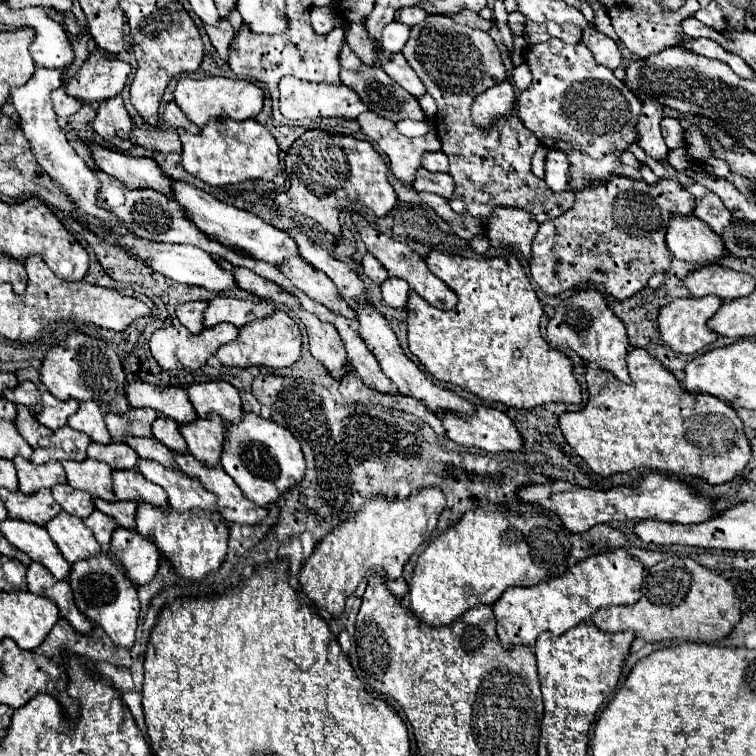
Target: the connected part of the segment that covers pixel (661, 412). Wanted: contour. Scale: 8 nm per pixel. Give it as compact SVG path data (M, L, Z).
M643 348L627 354L631 384L619 382L597 364L585 364L589 400L579 412L559 416L567 444L599 476L633 468L675 476L699 476L709 484L733 480L751 460L749 440L735 410L709 394L691 394Z

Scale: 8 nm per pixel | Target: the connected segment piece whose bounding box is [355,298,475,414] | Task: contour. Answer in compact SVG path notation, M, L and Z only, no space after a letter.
M357 298L357 306L355 306L355 312L357 312L357 320L359 320L359 336L363 338L363 342L367 344L367 348L373 352L373 356L377 358L383 374L399 388L399 392L403 394L409 394L417 400L421 400L427 410L431 412L445 412L445 410L451 410L451 412L461 412L461 414L473 414L473 404L469 404L465 398L457 396L453 390L449 390L447 386L441 386L441 384L435 384L431 378L427 378L425 372L419 370L419 366L415 362L411 362L405 352L401 350L399 342L397 342L397 336L393 334L393 330L389 328L387 320L363 298Z

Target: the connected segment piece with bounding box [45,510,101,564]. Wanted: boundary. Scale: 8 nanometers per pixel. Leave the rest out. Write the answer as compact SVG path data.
M61 510L45 524L45 528L69 564L97 556L101 552L101 546L97 544L93 532L77 516Z

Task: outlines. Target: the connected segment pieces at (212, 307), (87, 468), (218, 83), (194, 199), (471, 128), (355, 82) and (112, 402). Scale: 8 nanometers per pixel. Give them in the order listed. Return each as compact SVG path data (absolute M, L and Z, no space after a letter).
M217 296L209 300L209 306L203 316L203 324L217 326L221 322L229 322L237 328L263 318L271 316L275 312L275 302L271 300L261 300L261 302L249 302L249 300L239 300L239 298L227 298L227 296Z
M85 458L83 462L65 460L61 464L67 472L67 484L71 488L85 490L91 496L97 496L109 502L117 500L113 496L113 486L111 486L111 468L105 462Z
M181 78L175 88L175 102L185 112L185 116L197 124L205 126L209 120L231 118L231 120L247 120L255 118L263 108L263 90L247 80L231 80L231 78Z
M171 180L171 196L173 196L173 200L177 200L177 204L185 212L185 216L189 216L189 220L193 220L193 224L197 224L197 228L201 232L219 240L225 246L235 246L243 252L249 252L253 258L269 262L273 266L279 266L281 260L285 260L285 258L297 256L297 244L287 236L287 232L273 228L271 224L263 222L259 216L255 216L251 212L245 212L245 210L239 210L235 206L215 200L211 194L195 188L193 184L187 184L181 180Z
M427 16L411 28L403 54L437 102L435 132L449 158L447 174L455 182L455 192L449 202L455 212L467 212L487 220L497 206L517 206L531 212L541 224L543 220L561 216L575 204L575 192L565 190L555 194L543 180L533 176L531 158L540 142L527 132L518 117L501 117L487 130L473 124L471 104L475 96L507 78L499 50L487 32L461 26L449 16Z
M341 52L341 54L339 54L339 66L341 66L341 82L347 84L347 86L351 86L351 88L359 94L359 98L363 100L363 104L365 104L369 110L377 112L379 116L389 118L389 120L393 120L393 122L397 122L397 120L407 120L407 118L411 118L411 120L425 120L425 118L427 118L425 112L421 112L421 106L419 106L417 98L411 96L407 90L403 90L397 82L393 82L393 80L383 72L383 68L381 68L379 64L375 64L375 66L365 66L355 54L343 54L343 52Z
M69 332L65 344L51 348L39 372L45 388L59 400L93 400L101 412L127 412L129 400L125 396L125 374L115 350L99 338L91 338L83 332Z

